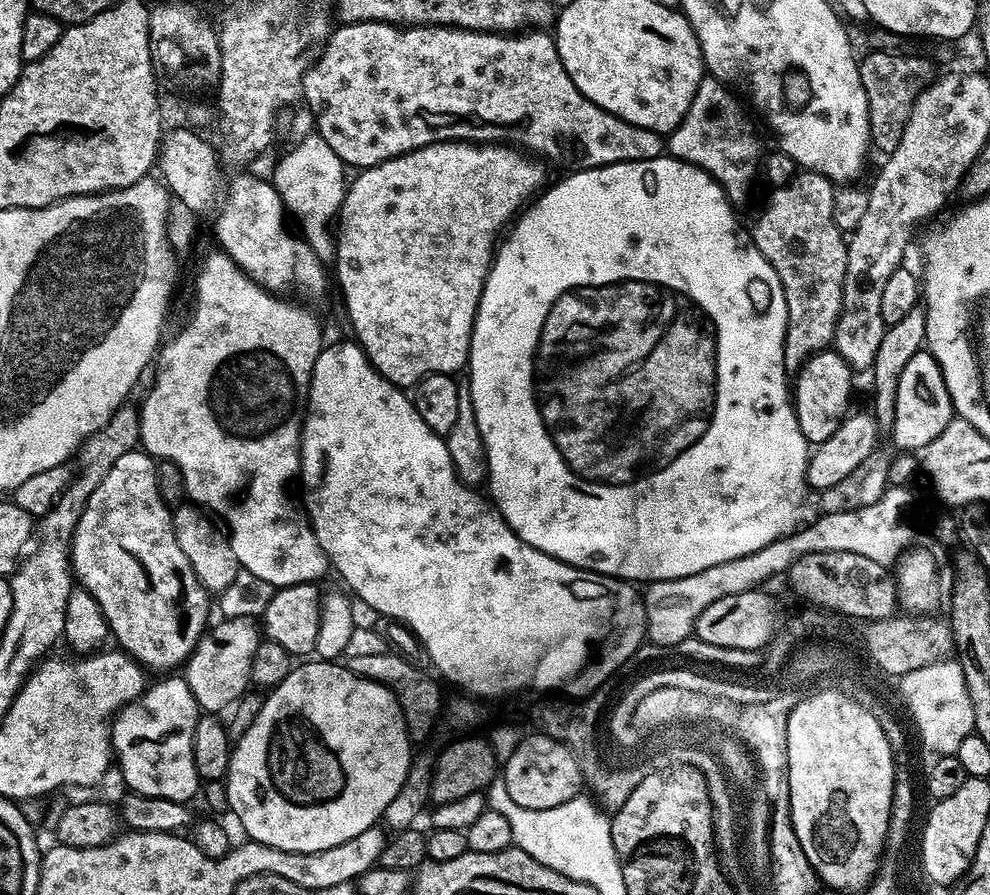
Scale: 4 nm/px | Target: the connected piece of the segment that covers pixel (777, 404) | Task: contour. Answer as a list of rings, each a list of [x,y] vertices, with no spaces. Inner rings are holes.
[[[667,154],[658,158],[650,158],[642,162],[622,162],[607,164],[601,168],[585,168],[568,174],[565,180],[556,185],[545,187],[515,217],[510,231],[503,237],[492,258],[492,269],[488,271],[486,286],[482,290],[482,298],[478,302],[478,310],[472,327],[472,341],[468,351],[466,379],[470,381],[472,405],[478,418],[478,430],[482,434],[484,453],[488,459],[486,488],[490,493],[491,503],[502,519],[508,523],[530,546],[550,554],[555,560],[569,564],[575,568],[585,568],[588,572],[597,572],[603,576],[614,576],[625,582],[651,582],[653,580],[673,580],[686,578],[690,574],[698,574],[702,570],[710,570],[710,566],[718,566],[722,562],[730,562],[734,558],[742,558],[746,554],[754,554],[762,550],[762,546],[770,546],[783,536],[792,536],[808,522],[808,496],[813,489],[806,486],[808,475],[808,457],[810,445],[798,426],[793,397],[790,395],[790,376],[784,370],[784,335],[786,334],[786,294],[782,290],[782,282],[778,274],[774,274],[774,266],[766,262],[762,250],[753,242],[749,229],[736,221],[733,205],[728,203],[720,184],[710,174],[706,174],[698,166],[687,164]]]

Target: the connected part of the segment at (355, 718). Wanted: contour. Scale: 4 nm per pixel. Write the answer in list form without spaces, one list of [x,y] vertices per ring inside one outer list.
[[[312,658],[307,662],[297,663],[285,680],[264,696],[264,705],[262,710],[258,710],[258,718],[254,718],[254,726],[250,726],[250,730],[246,730],[246,734],[242,734],[242,738],[235,741],[226,777],[231,815],[234,814],[240,819],[248,840],[257,840],[259,844],[278,850],[317,852],[330,850],[334,846],[342,846],[342,842],[350,842],[350,838],[358,838],[362,830],[373,827],[383,817],[386,806],[390,806],[394,794],[398,794],[409,768],[414,763],[411,747],[413,748],[413,745],[408,739],[404,715],[389,688],[354,674],[340,662]]]

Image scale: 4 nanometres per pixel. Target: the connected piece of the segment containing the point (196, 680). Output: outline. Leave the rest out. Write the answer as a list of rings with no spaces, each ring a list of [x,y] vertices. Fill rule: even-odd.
[[[251,616],[224,618],[219,622],[221,624],[211,625],[210,634],[201,636],[182,668],[182,678],[190,686],[197,704],[208,714],[223,713],[223,708],[231,709],[249,691],[251,663],[262,639],[261,625]]]

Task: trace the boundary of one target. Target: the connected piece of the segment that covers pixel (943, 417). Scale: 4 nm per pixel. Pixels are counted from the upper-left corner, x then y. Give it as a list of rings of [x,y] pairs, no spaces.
[[[921,350],[914,354],[898,380],[898,395],[895,398],[895,418],[890,439],[900,452],[918,452],[942,434],[942,430],[955,417],[955,408],[950,398],[941,367],[931,352]]]

